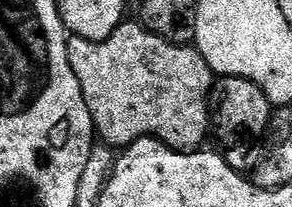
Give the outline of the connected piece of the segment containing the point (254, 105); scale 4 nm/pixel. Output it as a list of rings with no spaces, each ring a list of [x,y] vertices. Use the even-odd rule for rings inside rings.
[[[225,76],[216,79],[211,89],[211,100],[213,101],[213,140],[215,136],[216,142],[220,144],[218,147],[225,153],[227,165],[233,171],[250,173],[259,167],[265,156],[264,144],[269,136],[273,115],[270,98],[257,85],[245,78]]]

